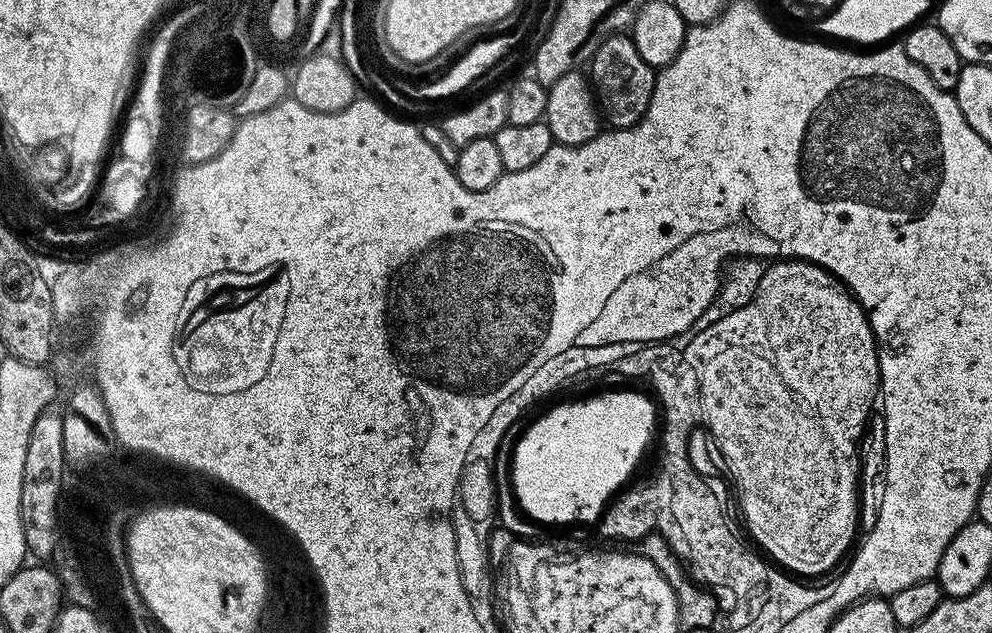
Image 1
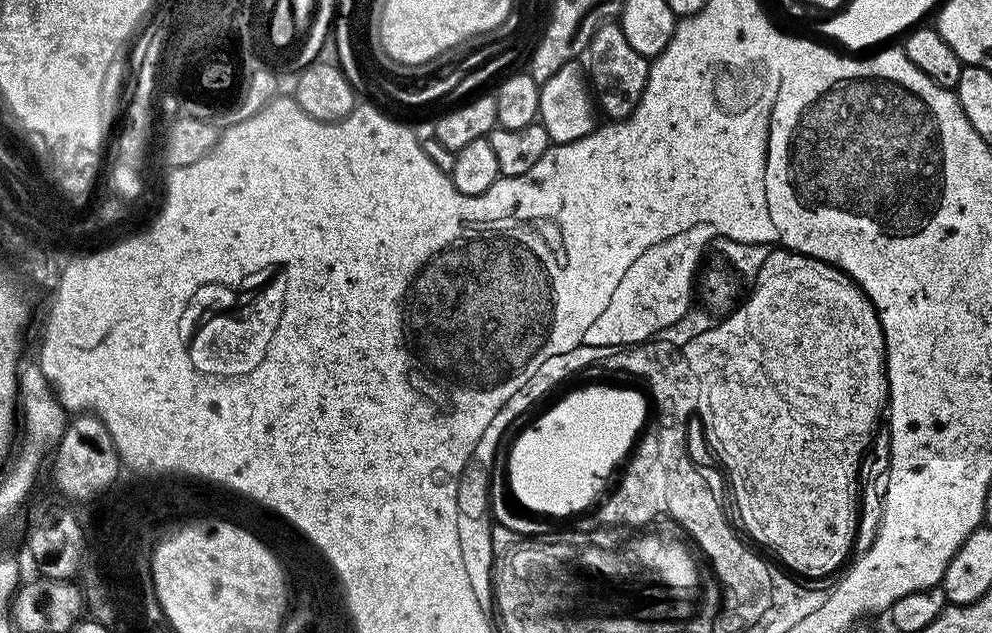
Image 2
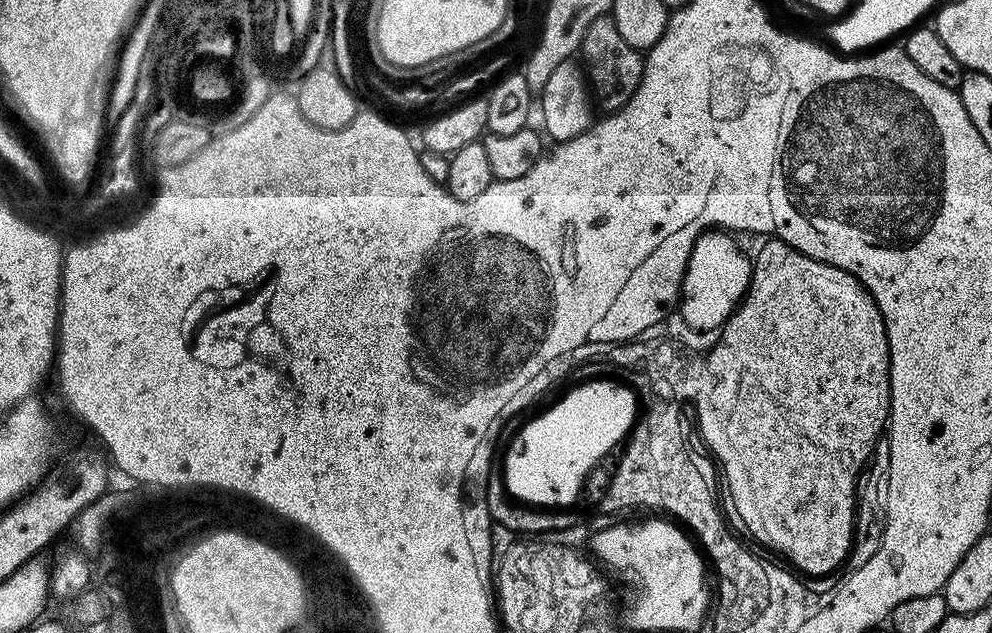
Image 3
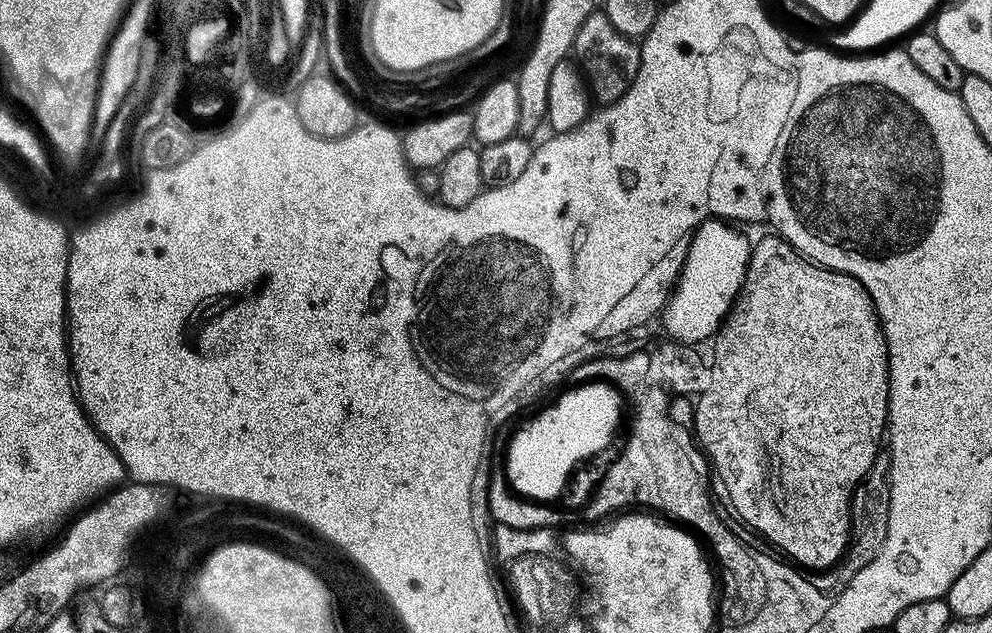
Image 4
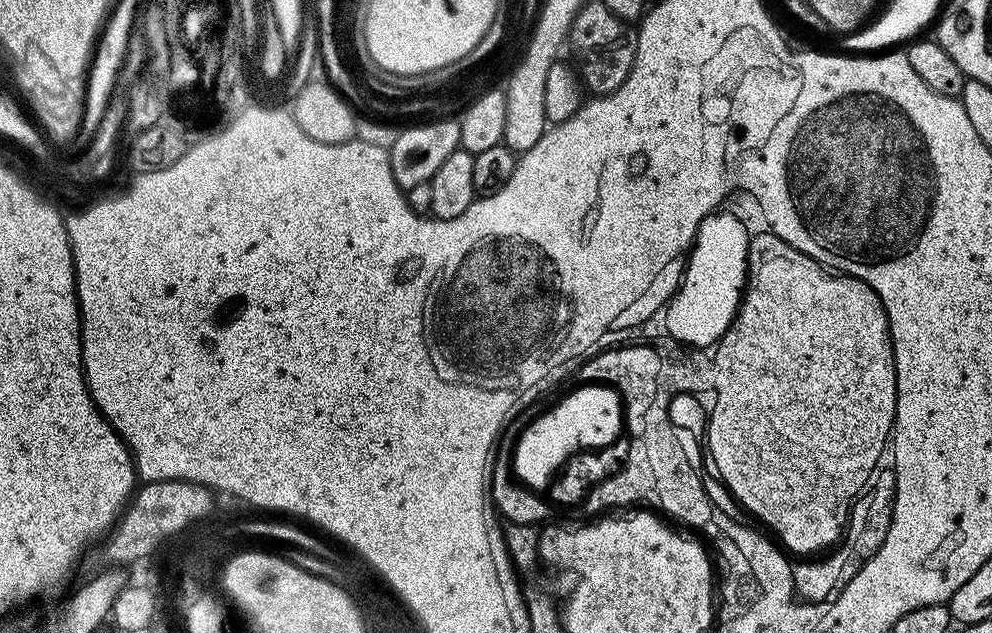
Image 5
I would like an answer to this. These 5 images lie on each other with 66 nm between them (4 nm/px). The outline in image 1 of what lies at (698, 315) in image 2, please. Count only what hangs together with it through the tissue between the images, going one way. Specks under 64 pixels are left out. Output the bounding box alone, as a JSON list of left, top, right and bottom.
[648,252,817,344]

